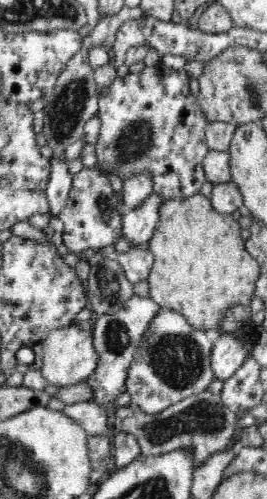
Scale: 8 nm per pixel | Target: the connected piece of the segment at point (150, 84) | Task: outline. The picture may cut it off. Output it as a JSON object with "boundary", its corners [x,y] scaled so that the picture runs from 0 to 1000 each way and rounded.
{"boundary":[[[603,126],[581,134],[543,134],[521,146],[438,154],[423,168],[378,178],[360,230],[378,244],[371,279],[356,291],[360,343],[378,343],[393,353],[431,347],[457,361],[558,351],[573,365],[573,383],[618,401],[704,397],[745,385],[772,363],[760,323],[787,303],[772,283],[772,259],[790,242],[753,220],[708,176],[708,152],[689,136],[655,142]]]}

